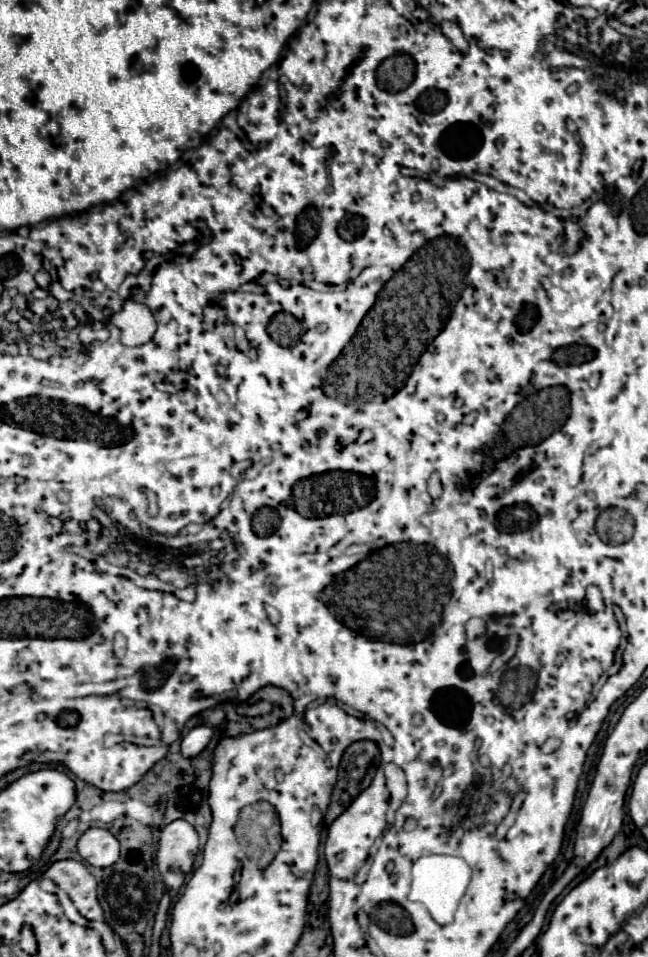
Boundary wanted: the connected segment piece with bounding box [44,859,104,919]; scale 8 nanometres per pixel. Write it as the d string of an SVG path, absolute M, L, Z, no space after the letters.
M56 861L44 877L52 879L60 889L64 889L74 905L86 919L104 919L102 907L98 903L96 881L88 873L86 865L80 861Z

